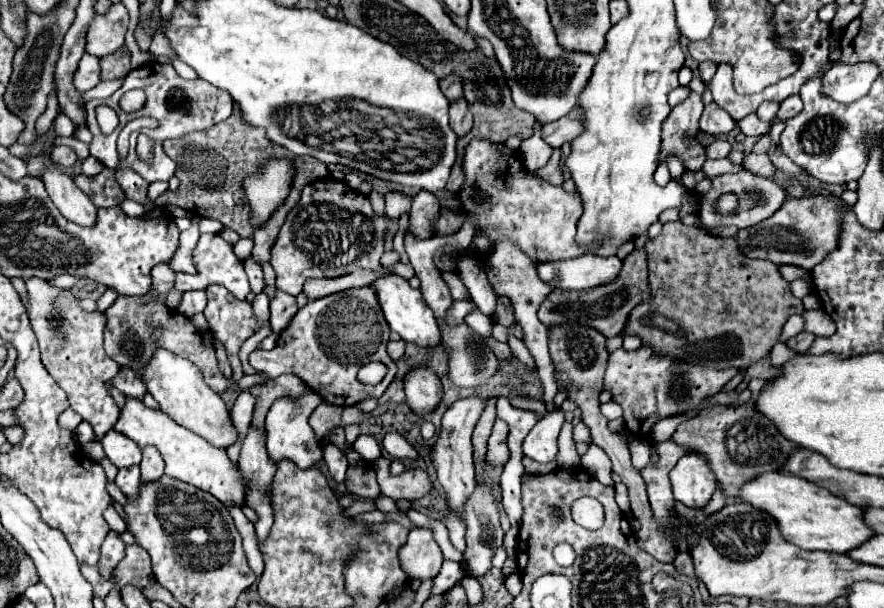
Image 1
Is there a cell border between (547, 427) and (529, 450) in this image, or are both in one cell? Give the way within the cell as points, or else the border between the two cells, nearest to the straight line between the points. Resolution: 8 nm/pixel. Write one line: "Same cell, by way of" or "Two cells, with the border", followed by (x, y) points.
Same cell, by way of (543, 441)

